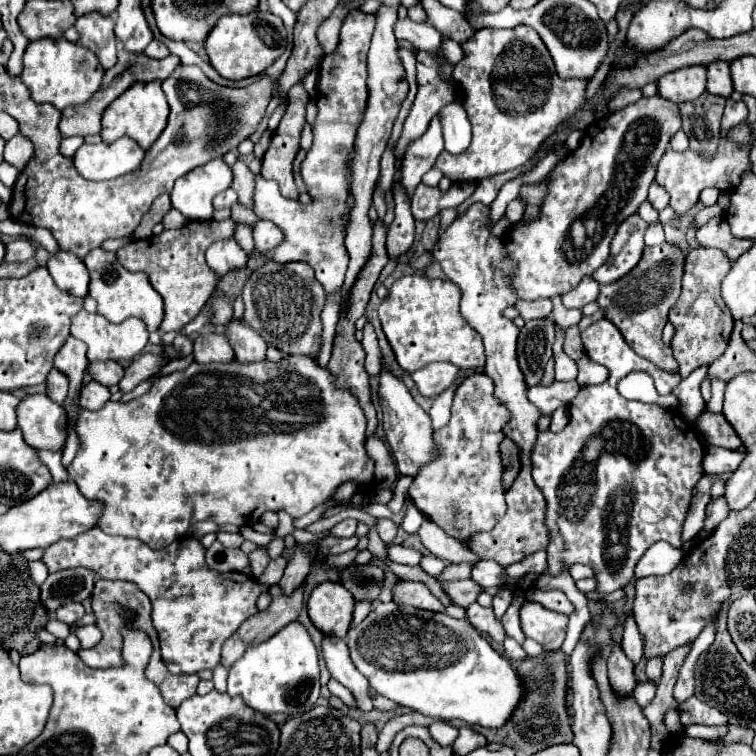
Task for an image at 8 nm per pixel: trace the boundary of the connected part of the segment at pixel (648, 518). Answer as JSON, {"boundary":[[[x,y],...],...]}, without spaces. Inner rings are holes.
{"boundary":[[[601,319],[583,331],[585,353],[599,365],[609,369],[609,377],[601,385],[581,387],[579,395],[569,405],[569,423],[561,433],[541,431],[535,443],[533,459],[533,479],[541,487],[547,499],[547,527],[551,531],[551,543],[547,547],[549,571],[559,573],[563,565],[583,563],[595,571],[597,593],[611,595],[623,589],[633,579],[633,569],[639,557],[655,543],[667,541],[673,547],[683,547],[683,523],[691,505],[691,491],[703,477],[703,443],[695,435],[695,427],[689,425],[675,411],[667,411],[659,405],[647,405],[639,401],[627,401],[619,395],[617,383],[631,371],[647,371],[660,395],[671,393],[679,385],[681,377],[653,365],[651,361],[639,357],[623,339],[619,329]],[[625,487],[629,495],[617,495],[617,489]]]}

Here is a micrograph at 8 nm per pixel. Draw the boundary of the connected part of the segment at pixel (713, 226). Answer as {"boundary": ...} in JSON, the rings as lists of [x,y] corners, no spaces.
{"boundary":[[[715,217],[707,225],[703,225],[697,231],[697,241],[703,247],[719,247],[721,251],[725,251],[729,261],[735,261],[741,253],[753,247],[753,241],[749,239],[735,239],[723,217]]]}

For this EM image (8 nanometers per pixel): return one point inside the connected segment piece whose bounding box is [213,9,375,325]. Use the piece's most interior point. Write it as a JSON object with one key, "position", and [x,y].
{"position":[315,233]}

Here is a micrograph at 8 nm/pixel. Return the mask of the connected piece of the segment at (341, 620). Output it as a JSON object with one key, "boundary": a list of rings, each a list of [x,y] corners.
{"boundary":[[[321,583],[313,589],[307,601],[307,613],[311,623],[331,637],[345,637],[353,617],[351,593],[341,583]]]}

